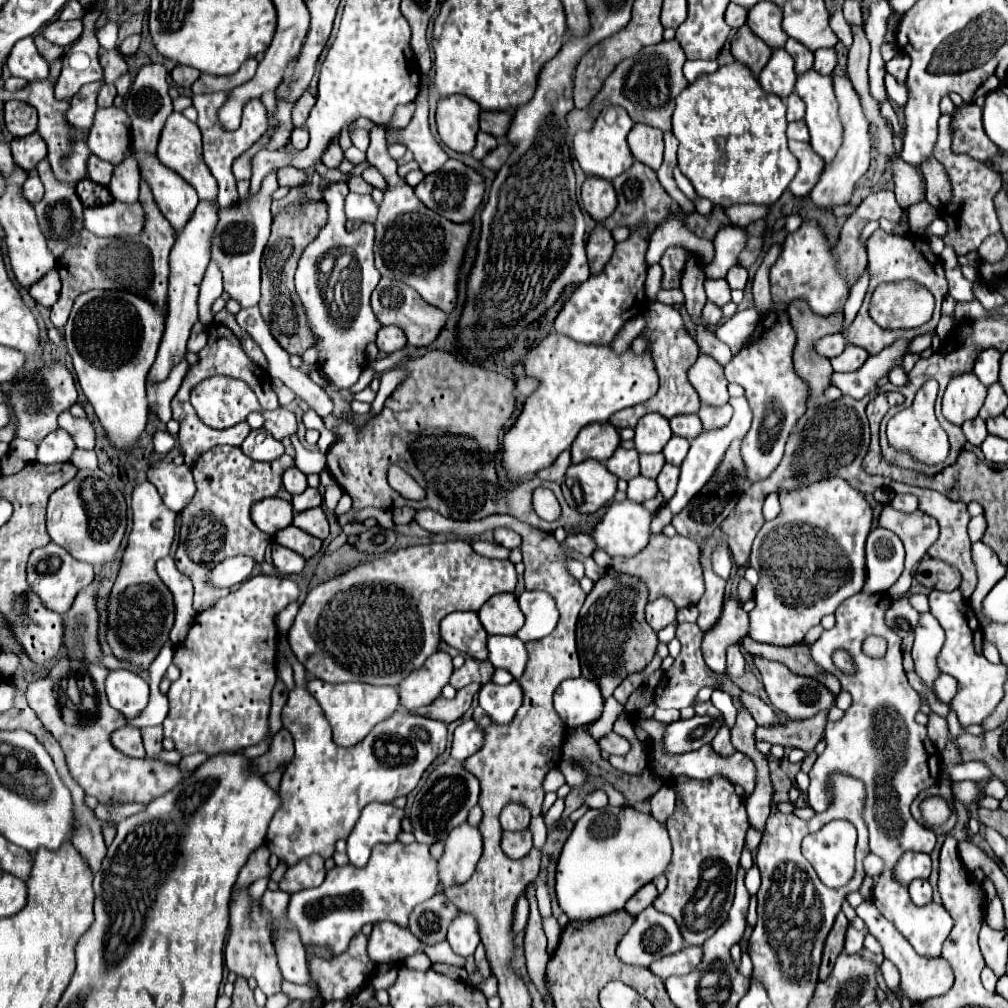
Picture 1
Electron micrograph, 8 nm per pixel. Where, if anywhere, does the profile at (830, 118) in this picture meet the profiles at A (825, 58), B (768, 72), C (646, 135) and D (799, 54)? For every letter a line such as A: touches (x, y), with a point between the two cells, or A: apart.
A: touches (819, 73)
B: touches (795, 83)
C: apart
D: touches (805, 71)

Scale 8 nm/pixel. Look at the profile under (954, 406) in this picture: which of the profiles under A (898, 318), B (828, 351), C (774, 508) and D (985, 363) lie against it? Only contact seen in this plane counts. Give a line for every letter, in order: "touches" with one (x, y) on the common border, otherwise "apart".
A: apart
B: apart
C: apart
D: touches (979, 379)

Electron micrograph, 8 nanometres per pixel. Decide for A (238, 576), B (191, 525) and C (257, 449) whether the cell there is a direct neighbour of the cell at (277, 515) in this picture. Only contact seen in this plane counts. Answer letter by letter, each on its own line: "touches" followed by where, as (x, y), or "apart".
A: apart
B: touches (253, 521)
C: apart

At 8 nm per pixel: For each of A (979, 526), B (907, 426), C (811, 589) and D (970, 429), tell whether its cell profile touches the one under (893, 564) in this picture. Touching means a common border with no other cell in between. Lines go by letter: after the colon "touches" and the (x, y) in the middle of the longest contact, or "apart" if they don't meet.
A: apart
B: apart
C: touches (865, 560)
D: apart

